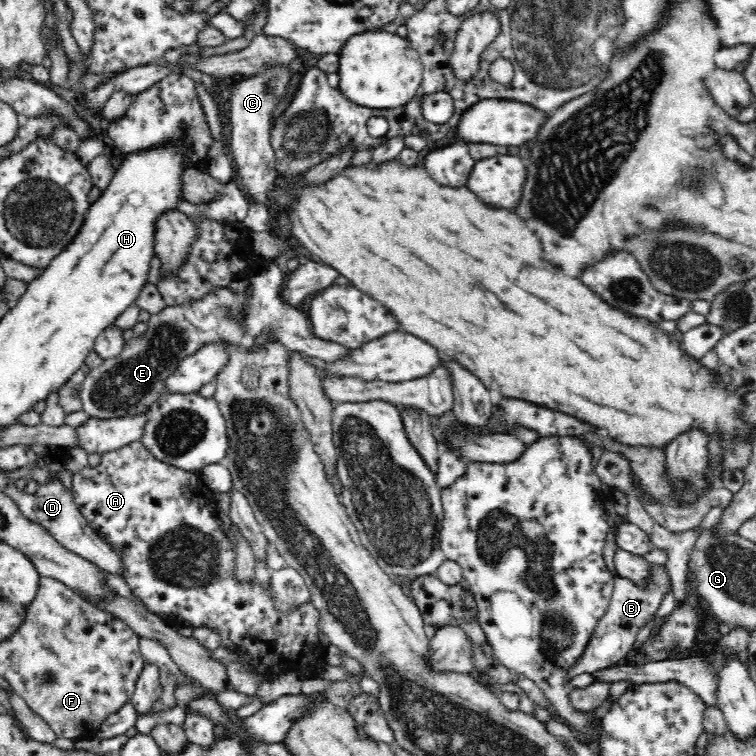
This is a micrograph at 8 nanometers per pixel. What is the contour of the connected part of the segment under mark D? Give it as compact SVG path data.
M56 476L39 487L17 490L13 485L5 486L6 493L16 503L19 511L34 524L41 526L50 533L64 548L78 556L94 563L102 571L115 576L121 576L121 562L119 556L96 535L96 531L89 526L88 521L77 507L75 497L70 494L70 488Z

